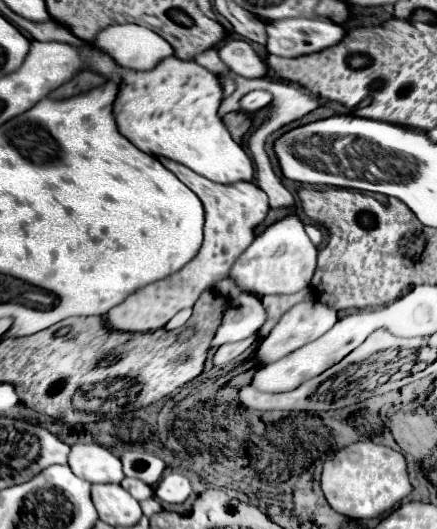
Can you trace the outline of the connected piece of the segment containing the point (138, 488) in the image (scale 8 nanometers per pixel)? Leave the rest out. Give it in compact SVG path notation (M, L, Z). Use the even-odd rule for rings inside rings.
M125 477L121 481L121 487L125 491L129 491L139 501L145 501L145 499L153 499L155 497L153 495L153 487L149 487L147 483L141 483L141 479L129 479L129 477Z

